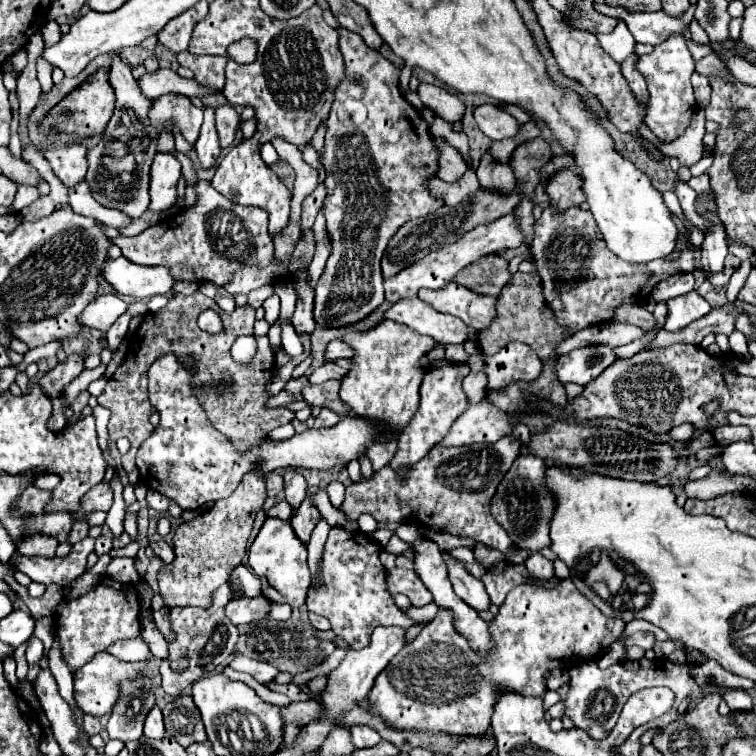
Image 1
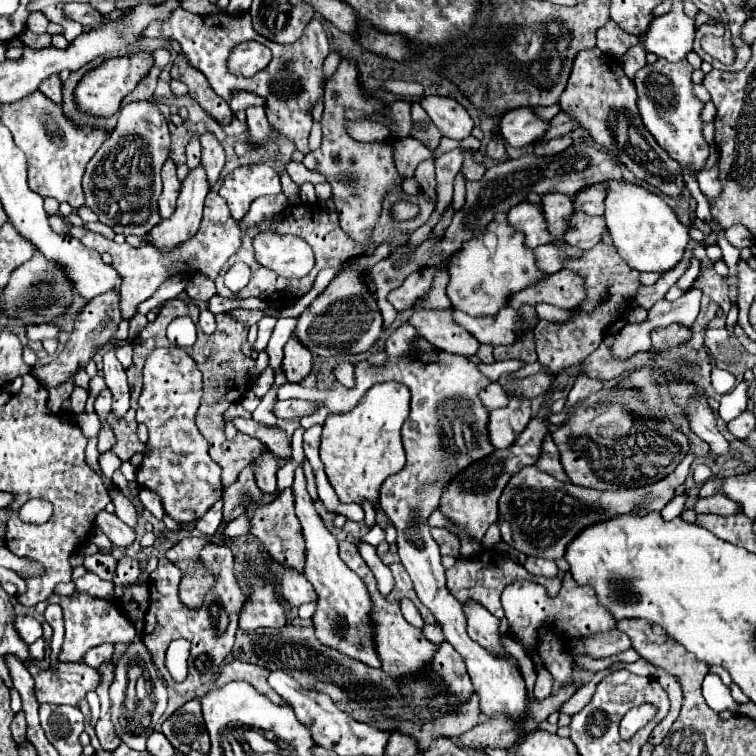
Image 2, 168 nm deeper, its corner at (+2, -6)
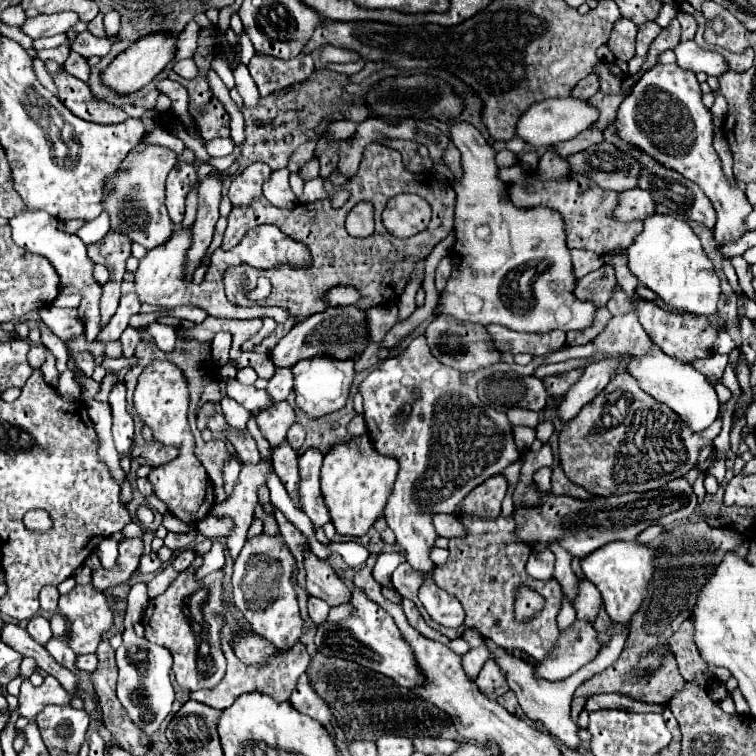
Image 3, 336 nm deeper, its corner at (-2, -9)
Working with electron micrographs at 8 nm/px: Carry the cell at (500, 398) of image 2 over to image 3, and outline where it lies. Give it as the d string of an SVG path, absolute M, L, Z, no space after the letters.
M514 408L506 412L510 422L514 426L528 426L528 428L536 428L538 426L538 414L532 410L524 410L524 408Z

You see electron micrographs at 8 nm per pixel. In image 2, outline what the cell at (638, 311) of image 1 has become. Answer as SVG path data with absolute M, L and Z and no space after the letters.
M670 325L670 327L658 327L650 333L652 339L652 349L664 351L674 345L684 343L690 337L690 329L684 325Z

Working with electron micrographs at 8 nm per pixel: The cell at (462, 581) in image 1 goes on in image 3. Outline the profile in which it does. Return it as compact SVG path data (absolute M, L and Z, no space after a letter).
M626 632L612 636L610 644L608 644L608 646L606 646L606 648L604 648L590 664L586 664L586 666L580 668L576 674L572 674L570 678L560 680L560 682L538 680L538 678L534 676L534 668L532 668L530 664L526 664L524 660L514 658L512 654L508 654L504 648L498 648L498 646L496 646L494 642L490 642L488 638L486 638L486 644L488 644L490 652L496 654L496 660L498 660L498 664L500 664L502 672L508 676L510 690L518 696L518 702L520 702L520 708L522 708L524 716L530 718L530 720L534 720L534 722L542 722L544 728L548 730L548 734L554 736L554 738L558 738L566 748L578 750L578 746L580 746L578 726L576 726L576 722L572 722L572 718L570 718L570 702L572 702L574 690L576 690L584 680L588 680L590 676L600 674L600 672L602 672L604 668L608 668L614 660L618 660L618 656L620 656L620 652L622 652L622 648L624 648L624 644L626 644L626 638L628 638Z

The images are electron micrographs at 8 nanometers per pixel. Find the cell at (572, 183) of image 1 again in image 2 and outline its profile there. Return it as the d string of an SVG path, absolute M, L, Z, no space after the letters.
M604 183L588 185L586 189L580 189L572 197L572 205L574 209L582 209L588 215L602 215L604 213L604 193L606 193Z

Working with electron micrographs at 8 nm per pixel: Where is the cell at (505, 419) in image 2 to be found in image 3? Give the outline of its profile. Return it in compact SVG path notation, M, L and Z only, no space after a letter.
M514 426L514 438L516 438L518 450L520 450L520 452L526 452L526 450L532 446L532 442L534 442L536 434L534 434L534 430L532 430L532 428Z

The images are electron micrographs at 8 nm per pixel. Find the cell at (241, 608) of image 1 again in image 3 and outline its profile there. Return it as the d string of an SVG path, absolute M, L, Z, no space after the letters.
M258 534L250 538L238 560L234 562L232 576L232 594L236 608L244 614L252 630L266 640L274 642L278 650L290 650L302 636L302 618L298 610L298 594L292 584L292 572L296 568L296 560L288 550L282 534Z

